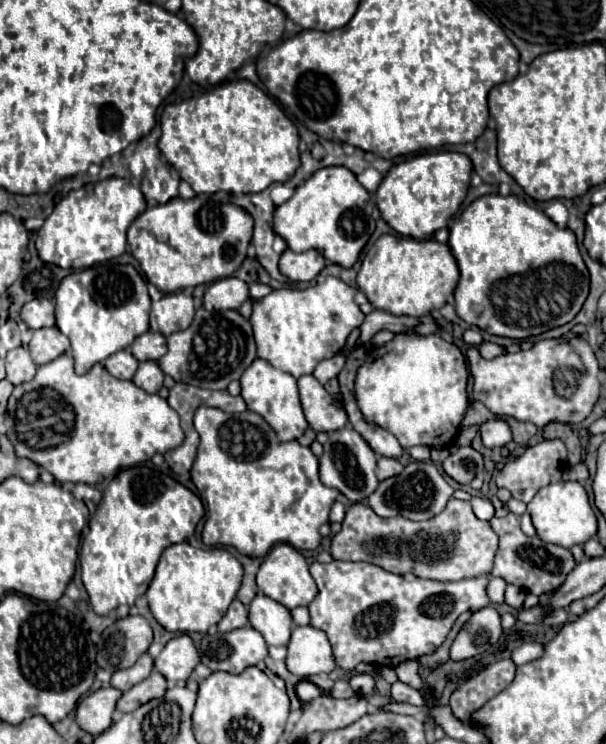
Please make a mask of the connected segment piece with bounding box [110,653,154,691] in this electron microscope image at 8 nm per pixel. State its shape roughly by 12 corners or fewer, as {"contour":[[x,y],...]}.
{"contour":[[144,653],[132,667],[112,675],[110,685],[128,691],[144,681],[154,661]]}

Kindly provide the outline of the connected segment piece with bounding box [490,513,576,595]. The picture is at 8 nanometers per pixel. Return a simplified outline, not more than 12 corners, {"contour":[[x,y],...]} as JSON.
{"contour":[[514,513],[500,537],[494,577],[534,595],[556,591],[576,567],[568,549],[524,535]]}

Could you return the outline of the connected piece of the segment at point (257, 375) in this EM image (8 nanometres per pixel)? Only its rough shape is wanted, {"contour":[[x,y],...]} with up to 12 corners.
{"contour":[[256,359],[240,377],[248,409],[280,441],[308,429],[290,373]]}

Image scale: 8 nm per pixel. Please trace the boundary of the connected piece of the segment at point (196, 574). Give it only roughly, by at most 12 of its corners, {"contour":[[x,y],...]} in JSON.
{"contour":[[170,545],[146,599],[172,633],[206,633],[242,581],[226,549]]}

